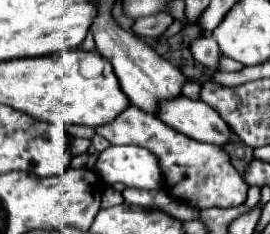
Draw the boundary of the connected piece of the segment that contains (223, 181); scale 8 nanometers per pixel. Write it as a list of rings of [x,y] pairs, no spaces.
[[[127,108],[115,124],[105,124],[95,130],[111,144],[135,144],[153,152],[159,160],[159,168],[163,174],[163,190],[181,204],[189,204],[193,208],[231,208],[241,206],[247,198],[247,182],[233,168],[231,158],[223,148],[215,148],[211,144],[195,142],[189,136],[177,132],[175,128],[161,122],[157,116],[143,112],[141,108]]]

